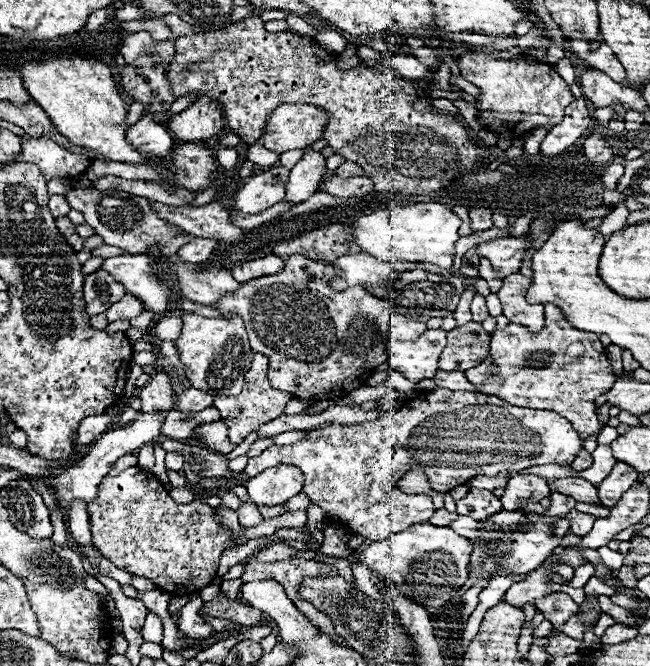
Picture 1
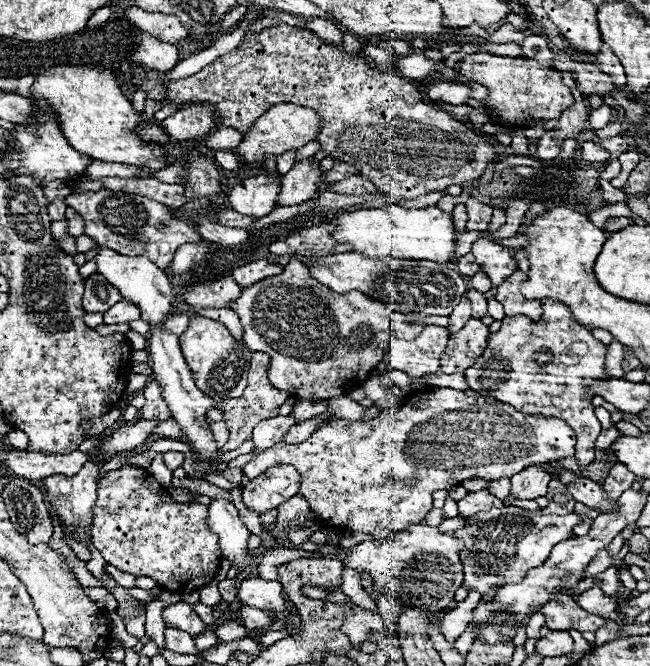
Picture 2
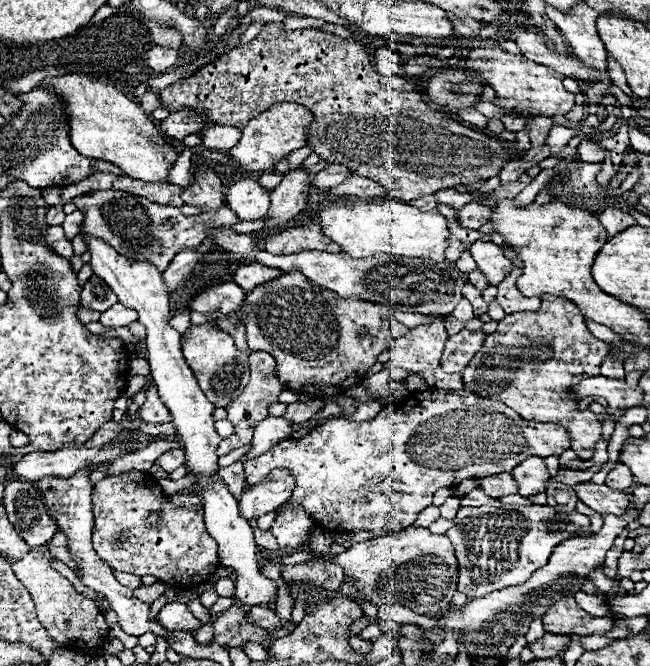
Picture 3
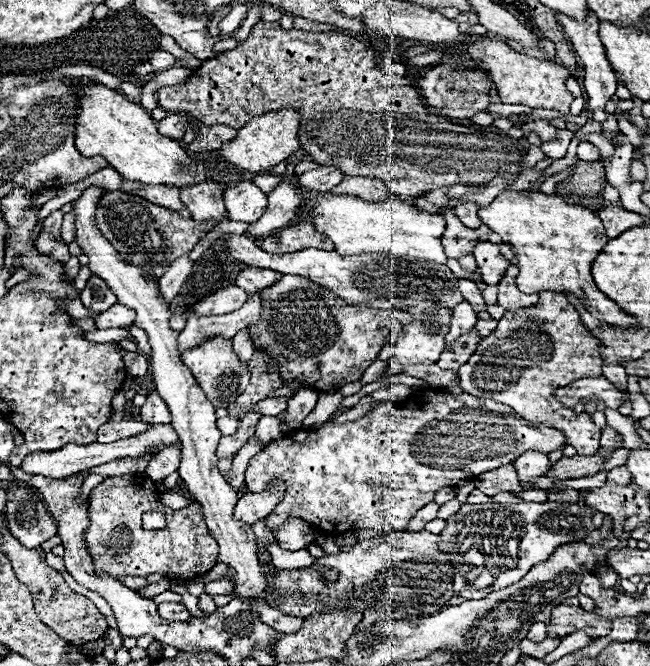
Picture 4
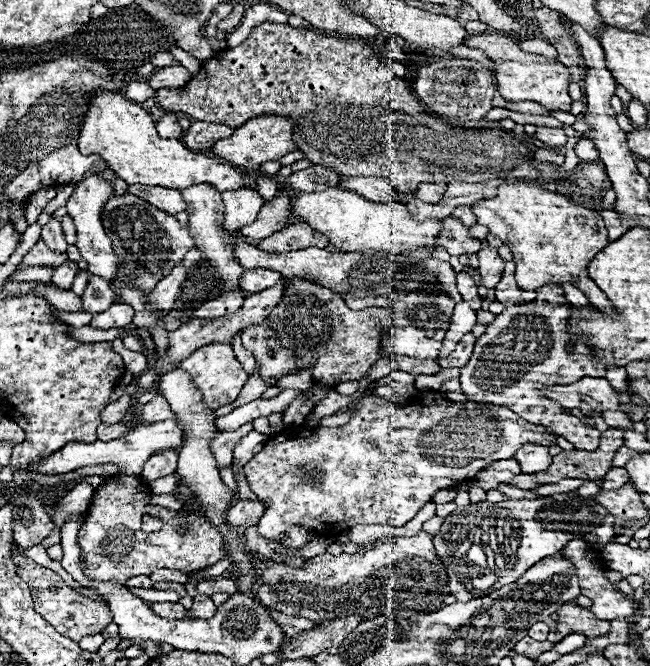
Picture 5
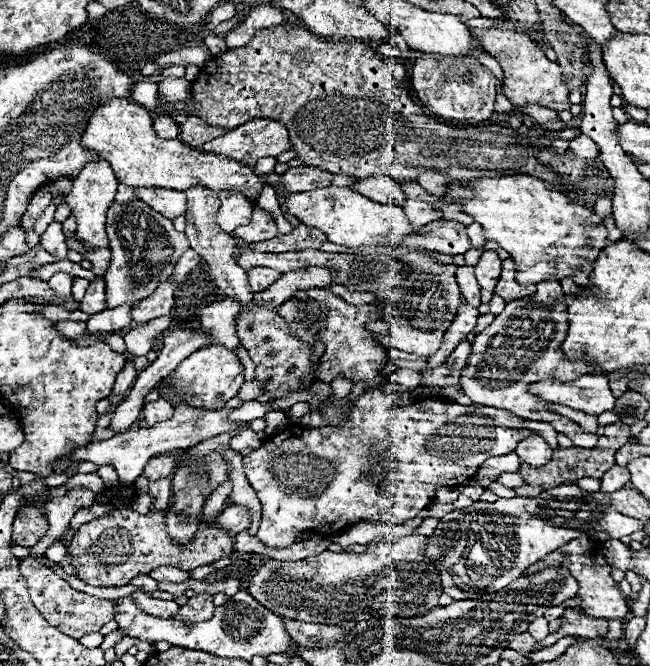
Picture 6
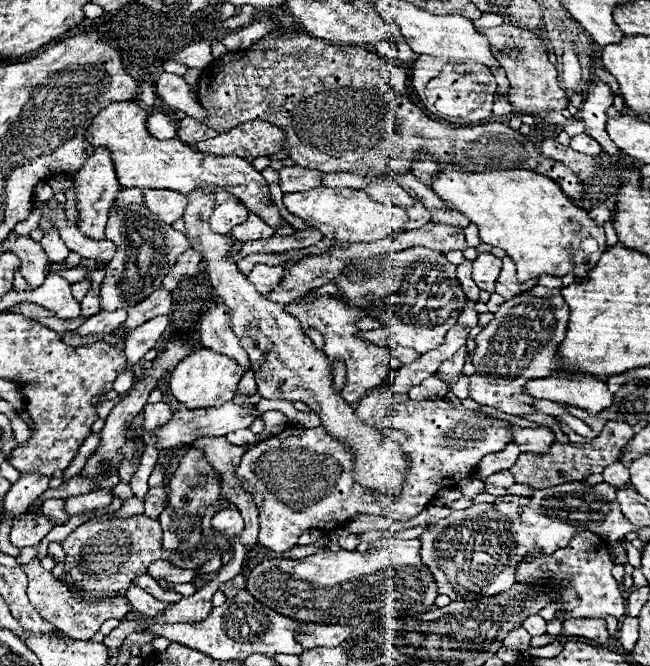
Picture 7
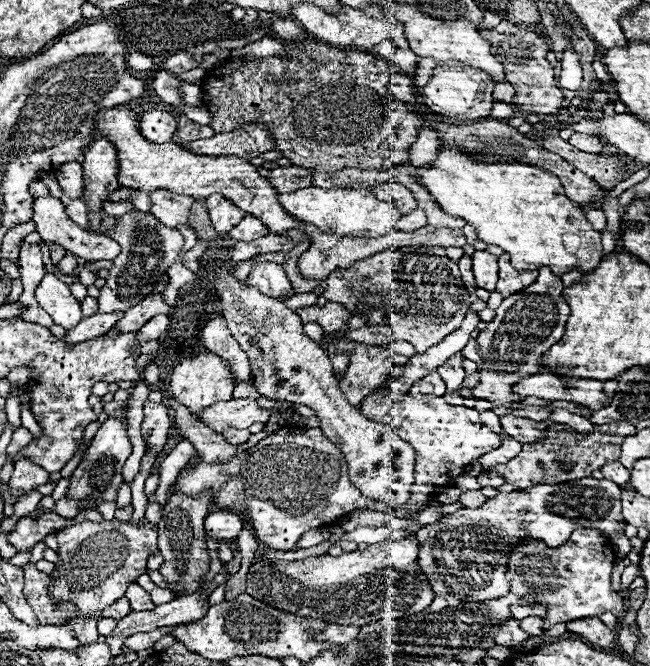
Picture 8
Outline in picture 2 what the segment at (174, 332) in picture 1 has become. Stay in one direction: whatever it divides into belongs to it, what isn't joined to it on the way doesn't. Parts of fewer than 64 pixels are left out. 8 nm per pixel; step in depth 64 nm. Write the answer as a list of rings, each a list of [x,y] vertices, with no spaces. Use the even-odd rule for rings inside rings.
[[[176,314],[176,316],[172,316],[172,318],[166,320],[166,328],[172,334],[176,334],[176,336],[180,336],[186,330],[186,324],[188,324],[188,316],[186,314]]]

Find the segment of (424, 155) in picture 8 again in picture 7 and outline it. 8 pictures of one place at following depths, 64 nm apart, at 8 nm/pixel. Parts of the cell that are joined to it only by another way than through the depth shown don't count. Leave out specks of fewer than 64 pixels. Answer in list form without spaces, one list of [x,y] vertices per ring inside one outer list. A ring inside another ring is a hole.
[[[420,158],[416,164],[414,164],[414,176],[424,182],[426,186],[432,186],[432,176],[438,176],[438,170],[440,166],[428,158]]]

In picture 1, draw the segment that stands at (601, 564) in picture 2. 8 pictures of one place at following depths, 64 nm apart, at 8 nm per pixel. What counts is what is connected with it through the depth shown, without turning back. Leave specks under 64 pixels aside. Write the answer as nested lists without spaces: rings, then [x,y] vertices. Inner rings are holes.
[[[607,546],[598,549],[603,564],[611,570],[618,570],[624,562],[625,556],[618,551],[613,551]],[[590,563],[574,568],[574,577],[569,585],[574,588],[582,588],[594,576],[595,570],[595,566]]]

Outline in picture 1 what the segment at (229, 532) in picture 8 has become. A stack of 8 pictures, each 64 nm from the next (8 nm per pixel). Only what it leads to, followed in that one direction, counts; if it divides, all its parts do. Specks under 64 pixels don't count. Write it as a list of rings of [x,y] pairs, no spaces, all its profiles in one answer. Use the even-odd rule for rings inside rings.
[[[282,464],[278,468],[270,468],[250,478],[248,496],[256,506],[274,506],[284,504],[304,488],[304,476],[298,468]]]

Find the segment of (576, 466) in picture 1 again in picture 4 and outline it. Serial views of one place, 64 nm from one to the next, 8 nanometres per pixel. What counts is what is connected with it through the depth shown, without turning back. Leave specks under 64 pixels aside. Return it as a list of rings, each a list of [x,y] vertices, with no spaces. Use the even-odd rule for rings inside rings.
[[[540,292],[540,302],[532,308],[508,312],[498,320],[498,328],[482,338],[468,364],[458,370],[460,386],[478,396],[508,404],[520,418],[558,428],[580,456],[592,456],[600,448],[600,428],[592,416],[576,414],[554,398],[556,388],[568,386],[582,376],[602,374],[602,344],[582,324],[578,310],[560,292]],[[600,350],[600,354],[592,352]],[[556,366],[556,368],[554,368]],[[556,370],[556,372],[554,372]],[[556,374],[556,376],[554,376]],[[570,374],[570,382],[568,382]]]

